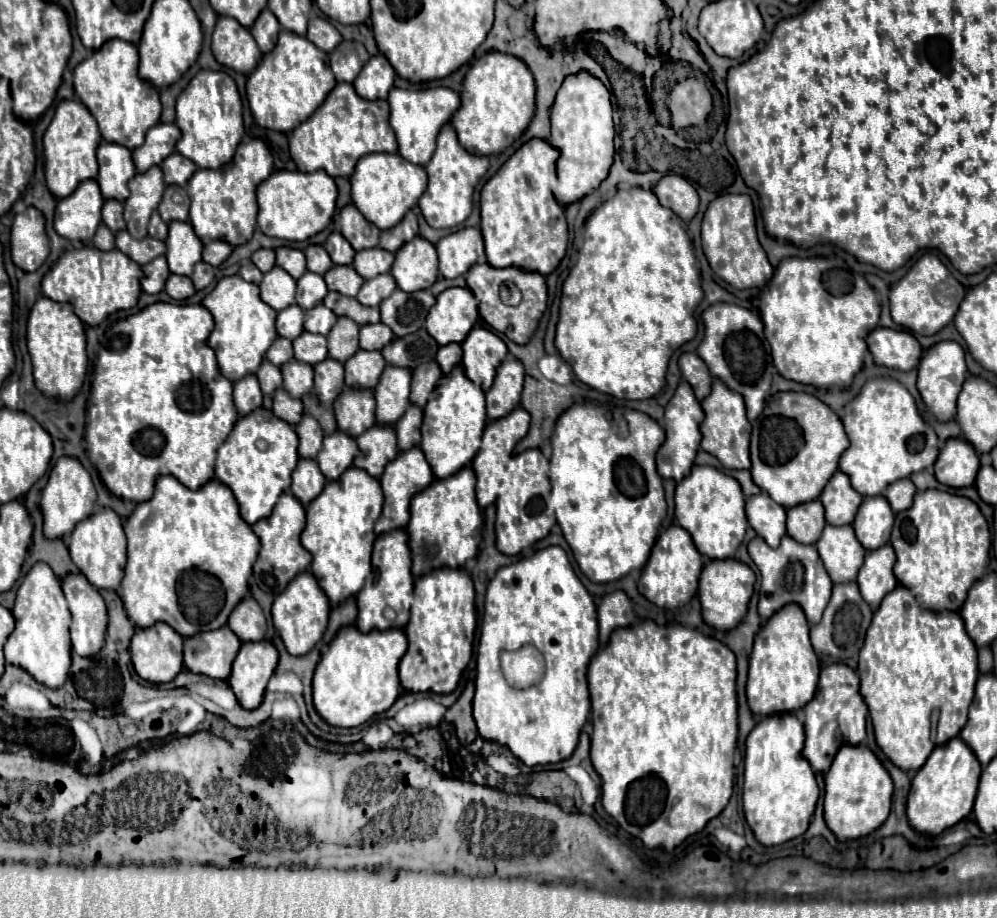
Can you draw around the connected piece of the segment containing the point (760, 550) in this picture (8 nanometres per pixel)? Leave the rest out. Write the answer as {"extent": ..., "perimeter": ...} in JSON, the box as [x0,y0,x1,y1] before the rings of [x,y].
{"extent":[747,535,833,625],"perimeter":[[[785,535],[781,539],[781,545],[777,549],[771,549],[761,537],[755,537],[747,545],[747,551],[761,573],[761,589],[759,589],[757,609],[759,609],[759,617],[763,621],[767,621],[777,609],[781,609],[789,603],[797,603],[803,609],[803,613],[811,625],[821,621],[821,613],[823,613],[825,605],[829,603],[833,583],[831,583],[821,559],[819,559],[819,553],[813,545],[797,543],[795,539]]]}

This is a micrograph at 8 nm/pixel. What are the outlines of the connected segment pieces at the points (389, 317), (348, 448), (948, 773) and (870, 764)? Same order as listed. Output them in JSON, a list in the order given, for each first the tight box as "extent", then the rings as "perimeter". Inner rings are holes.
[{"extent":[381,289,435,337],"perimeter":[[[395,289],[395,293],[381,303],[381,323],[389,325],[397,337],[405,337],[425,325],[425,317],[433,303],[435,297],[427,289],[415,293]]]},{"extent":[317,431,357,481],"perimeter":[[[335,431],[325,435],[325,445],[317,455],[317,465],[321,465],[321,473],[325,473],[327,481],[337,481],[337,477],[351,467],[353,457],[357,457],[355,439],[343,431]]]},{"extent":[907,737,981,837],"perimeter":[[[959,737],[933,749],[925,765],[917,771],[917,775],[911,781],[911,793],[907,799],[909,825],[921,835],[935,837],[941,831],[967,819],[975,803],[979,775],[981,763]]]},{"extent":[825,745,893,841],"perimeter":[[[843,745],[825,775],[825,823],[839,841],[851,841],[875,831],[891,811],[893,781],[873,751],[865,745]]]}]

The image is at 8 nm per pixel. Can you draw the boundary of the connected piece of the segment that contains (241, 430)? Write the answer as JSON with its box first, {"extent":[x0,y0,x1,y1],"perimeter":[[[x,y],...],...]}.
{"extent":[215,407,299,525],"perimeter":[[[261,407],[241,417],[235,423],[231,435],[219,445],[215,477],[233,491],[241,517],[249,525],[253,525],[261,517],[269,517],[281,493],[289,489],[297,461],[299,453],[295,429],[289,423],[275,417],[271,411]]]}

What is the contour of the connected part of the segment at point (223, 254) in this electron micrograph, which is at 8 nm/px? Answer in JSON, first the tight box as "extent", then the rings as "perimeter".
{"extent":[203,241,231,267],"perimeter":[[[205,241],[203,245],[203,261],[217,267],[221,265],[231,253],[231,247],[223,241]]]}

